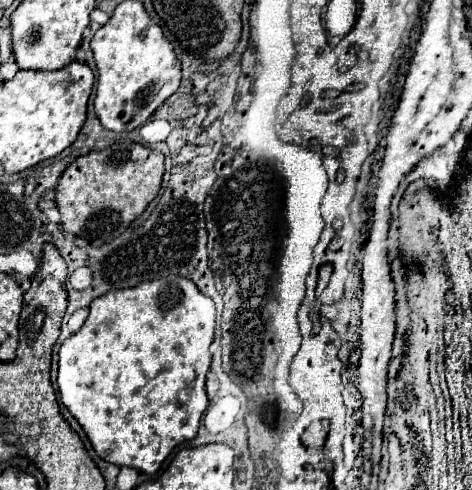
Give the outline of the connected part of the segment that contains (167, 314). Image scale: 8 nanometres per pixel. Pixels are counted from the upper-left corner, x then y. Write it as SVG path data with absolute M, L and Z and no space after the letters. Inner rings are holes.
M168 276L168 278L160 278L160 280L150 280L150 282L142 282L134 288L126 288L126 290L112 290L112 292L96 298L90 304L90 316L86 318L84 326L76 334L66 338L60 346L58 388L60 388L62 404L78 420L78 424L86 432L92 448L96 450L96 454L102 460L106 460L110 464L116 464L116 466L130 466L130 468L142 470L146 474L156 474L160 470L162 462L168 458L168 454L178 444L186 442L186 440L192 440L196 436L198 426L200 426L200 418L202 418L202 414L208 406L204 382L206 382L206 374L208 374L210 362L212 362L210 344L214 340L214 328L216 328L216 306L212 302L212 298L204 296L192 280L182 278L182 276Z

